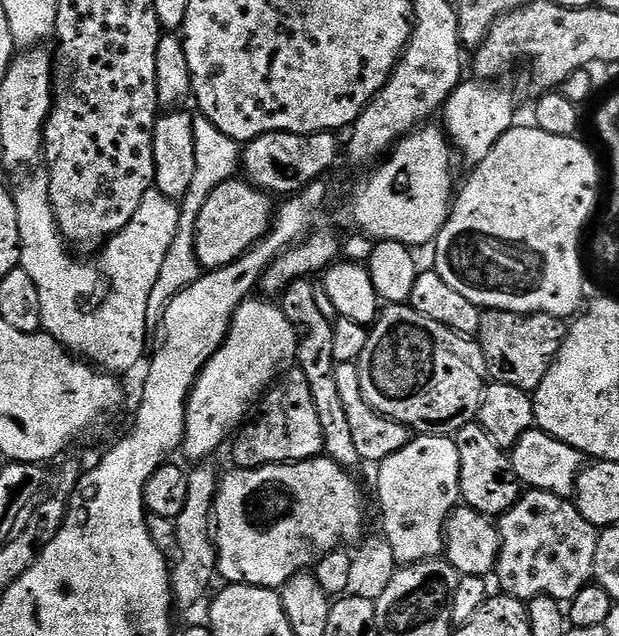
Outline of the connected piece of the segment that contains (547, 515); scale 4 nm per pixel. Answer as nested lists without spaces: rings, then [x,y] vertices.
[[[529,489],[521,493],[514,508],[499,515],[500,559],[496,562],[495,577],[500,577],[499,589],[527,604],[538,596],[553,598],[555,602],[567,604],[582,588],[593,581],[594,552],[598,552],[600,539],[598,528],[578,512],[575,501],[554,496],[545,490]]]

